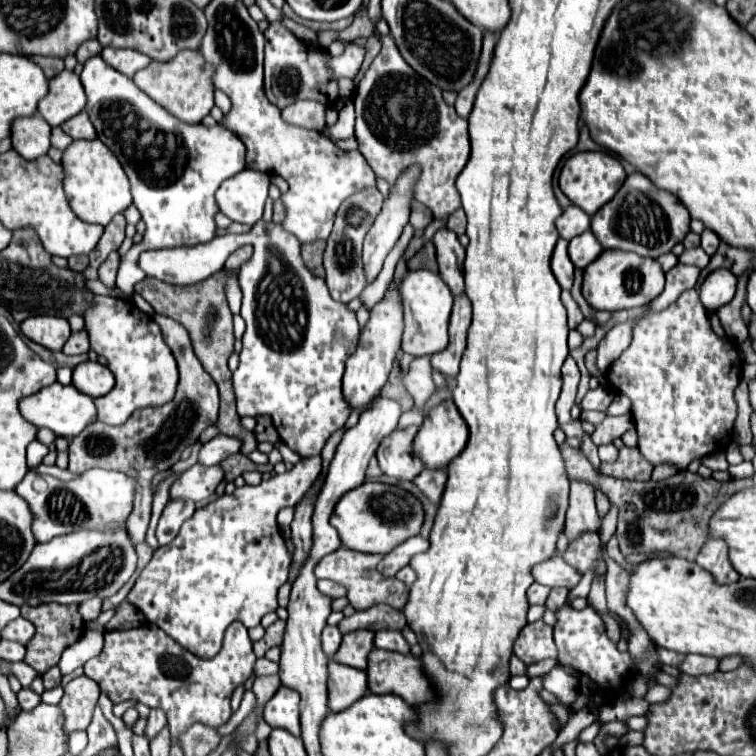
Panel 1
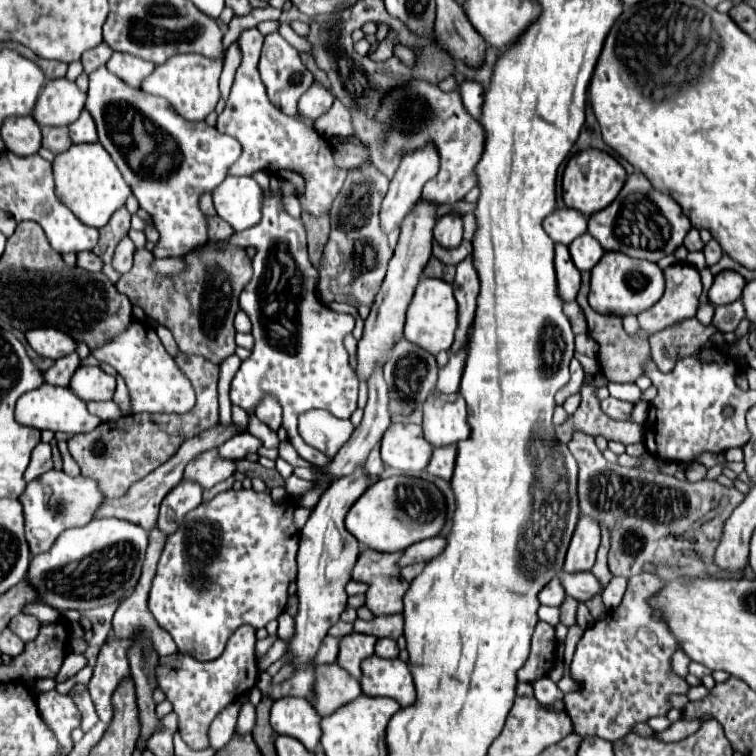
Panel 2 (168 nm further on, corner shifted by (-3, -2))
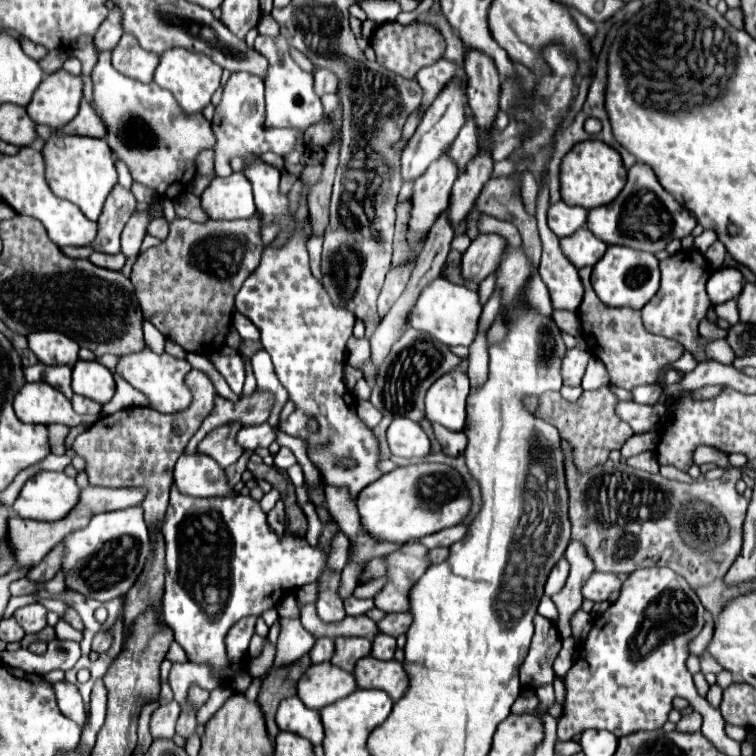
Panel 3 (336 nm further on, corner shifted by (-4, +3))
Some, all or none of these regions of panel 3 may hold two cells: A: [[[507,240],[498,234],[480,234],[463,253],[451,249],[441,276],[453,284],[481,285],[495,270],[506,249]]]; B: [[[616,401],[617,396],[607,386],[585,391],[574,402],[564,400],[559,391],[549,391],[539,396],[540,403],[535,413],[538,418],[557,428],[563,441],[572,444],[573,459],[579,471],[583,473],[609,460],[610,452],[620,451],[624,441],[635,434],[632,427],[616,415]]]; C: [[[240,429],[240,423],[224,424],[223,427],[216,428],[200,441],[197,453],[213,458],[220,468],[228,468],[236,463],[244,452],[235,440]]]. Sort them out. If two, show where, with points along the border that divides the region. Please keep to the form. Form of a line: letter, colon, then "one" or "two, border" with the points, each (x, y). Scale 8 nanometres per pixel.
A: two, border (462, 253), (460, 256), (460, 274), (466, 283)
B: one
C: one

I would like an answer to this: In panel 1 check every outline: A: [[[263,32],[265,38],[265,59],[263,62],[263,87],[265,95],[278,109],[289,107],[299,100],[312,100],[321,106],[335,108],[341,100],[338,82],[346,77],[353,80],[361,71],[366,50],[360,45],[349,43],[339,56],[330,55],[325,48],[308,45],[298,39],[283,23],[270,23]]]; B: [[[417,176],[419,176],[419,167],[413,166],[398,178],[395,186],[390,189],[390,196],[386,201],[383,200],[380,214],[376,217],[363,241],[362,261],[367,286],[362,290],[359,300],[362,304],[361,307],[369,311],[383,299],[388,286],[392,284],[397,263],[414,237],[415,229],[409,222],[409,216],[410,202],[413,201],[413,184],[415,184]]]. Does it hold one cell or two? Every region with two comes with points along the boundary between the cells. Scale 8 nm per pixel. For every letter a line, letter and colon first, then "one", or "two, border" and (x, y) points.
A: one
B: two, border (409, 222), (402, 229), (399, 238), (385, 258), (379, 274), (372, 283), (367, 284)

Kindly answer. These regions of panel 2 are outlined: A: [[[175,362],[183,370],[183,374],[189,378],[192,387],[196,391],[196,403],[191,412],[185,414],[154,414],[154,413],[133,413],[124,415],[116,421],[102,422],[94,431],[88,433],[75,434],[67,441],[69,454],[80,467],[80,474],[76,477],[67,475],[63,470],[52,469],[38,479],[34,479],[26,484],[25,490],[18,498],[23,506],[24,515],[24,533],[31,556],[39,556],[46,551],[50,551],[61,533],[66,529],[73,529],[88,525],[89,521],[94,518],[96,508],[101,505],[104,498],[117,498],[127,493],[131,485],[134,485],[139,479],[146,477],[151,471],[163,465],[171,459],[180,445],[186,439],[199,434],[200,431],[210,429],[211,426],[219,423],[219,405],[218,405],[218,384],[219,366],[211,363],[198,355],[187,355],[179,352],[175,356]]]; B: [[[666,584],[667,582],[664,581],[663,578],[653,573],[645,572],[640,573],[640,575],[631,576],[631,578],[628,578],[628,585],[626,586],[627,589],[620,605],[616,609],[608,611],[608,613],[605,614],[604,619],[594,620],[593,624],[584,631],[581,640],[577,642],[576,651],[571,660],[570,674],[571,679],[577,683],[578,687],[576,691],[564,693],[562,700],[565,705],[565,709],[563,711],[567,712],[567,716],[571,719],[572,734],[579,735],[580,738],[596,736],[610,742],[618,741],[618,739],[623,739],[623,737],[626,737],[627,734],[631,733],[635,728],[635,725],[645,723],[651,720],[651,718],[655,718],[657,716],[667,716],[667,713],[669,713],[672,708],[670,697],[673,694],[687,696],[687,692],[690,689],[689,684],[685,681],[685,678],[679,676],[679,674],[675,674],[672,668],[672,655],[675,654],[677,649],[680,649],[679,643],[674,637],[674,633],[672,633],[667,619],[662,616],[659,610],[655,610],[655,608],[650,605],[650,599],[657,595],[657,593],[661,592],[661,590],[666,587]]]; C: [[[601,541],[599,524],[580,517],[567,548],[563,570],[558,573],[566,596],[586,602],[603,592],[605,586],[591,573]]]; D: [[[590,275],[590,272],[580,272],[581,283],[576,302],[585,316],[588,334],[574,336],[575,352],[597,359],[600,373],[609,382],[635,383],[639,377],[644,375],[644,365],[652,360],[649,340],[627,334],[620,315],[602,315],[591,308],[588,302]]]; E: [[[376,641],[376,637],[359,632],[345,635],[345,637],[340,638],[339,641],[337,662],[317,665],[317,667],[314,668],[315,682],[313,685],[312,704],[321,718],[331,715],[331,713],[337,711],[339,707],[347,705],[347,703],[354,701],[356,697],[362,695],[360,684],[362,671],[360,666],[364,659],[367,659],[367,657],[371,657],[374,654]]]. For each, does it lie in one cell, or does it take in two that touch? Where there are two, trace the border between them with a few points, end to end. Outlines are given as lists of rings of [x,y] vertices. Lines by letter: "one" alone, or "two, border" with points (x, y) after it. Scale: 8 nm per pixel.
A: two, border (80, 474), (92, 479), (97, 485), (98, 490), (105, 496)
B: one
C: two, border (563, 570), (567, 572), (590, 571)
D: two, border (588, 333), (598, 346), (596, 358)
E: two, border (336, 662), (347, 672), (359, 680)

